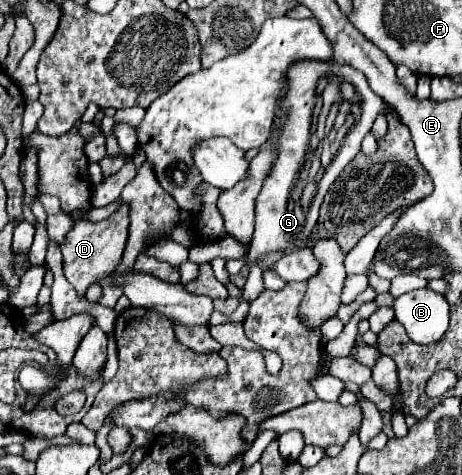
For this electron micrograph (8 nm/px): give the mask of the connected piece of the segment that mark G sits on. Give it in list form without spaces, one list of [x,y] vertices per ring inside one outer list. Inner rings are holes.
[[[295,63],[293,67],[289,67],[289,97],[285,97],[285,103],[277,109],[277,115],[281,115],[281,111],[289,111],[289,119],[281,127],[281,135],[277,139],[277,143],[279,143],[279,157],[277,157],[269,177],[265,179],[259,197],[257,197],[257,205],[255,205],[255,233],[253,233],[253,239],[251,239],[251,245],[249,245],[249,253],[243,259],[227,261],[226,267],[230,275],[239,273],[247,261],[255,263],[263,255],[269,255],[269,253],[275,253],[275,251],[287,251],[289,247],[305,247],[309,237],[311,237],[313,227],[317,225],[319,207],[323,203],[323,197],[325,197],[327,189],[337,179],[341,169],[359,153],[361,141],[371,131],[373,121],[379,115],[385,115],[385,117],[387,115],[395,115],[399,119],[397,111],[389,103],[385,103],[377,93],[371,91],[365,75],[361,75],[359,71],[353,71],[351,67],[337,67],[337,63]],[[327,75],[343,75],[343,79],[351,79],[351,85],[361,95],[361,109],[363,109],[363,113],[361,113],[361,119],[345,135],[339,153],[333,157],[333,161],[329,163],[329,167],[321,175],[317,187],[313,191],[305,191],[307,189],[307,175],[301,175],[301,169],[303,169],[305,153],[309,149],[311,113],[313,113],[313,107],[315,107],[315,89],[317,89],[319,79],[323,79]]]

